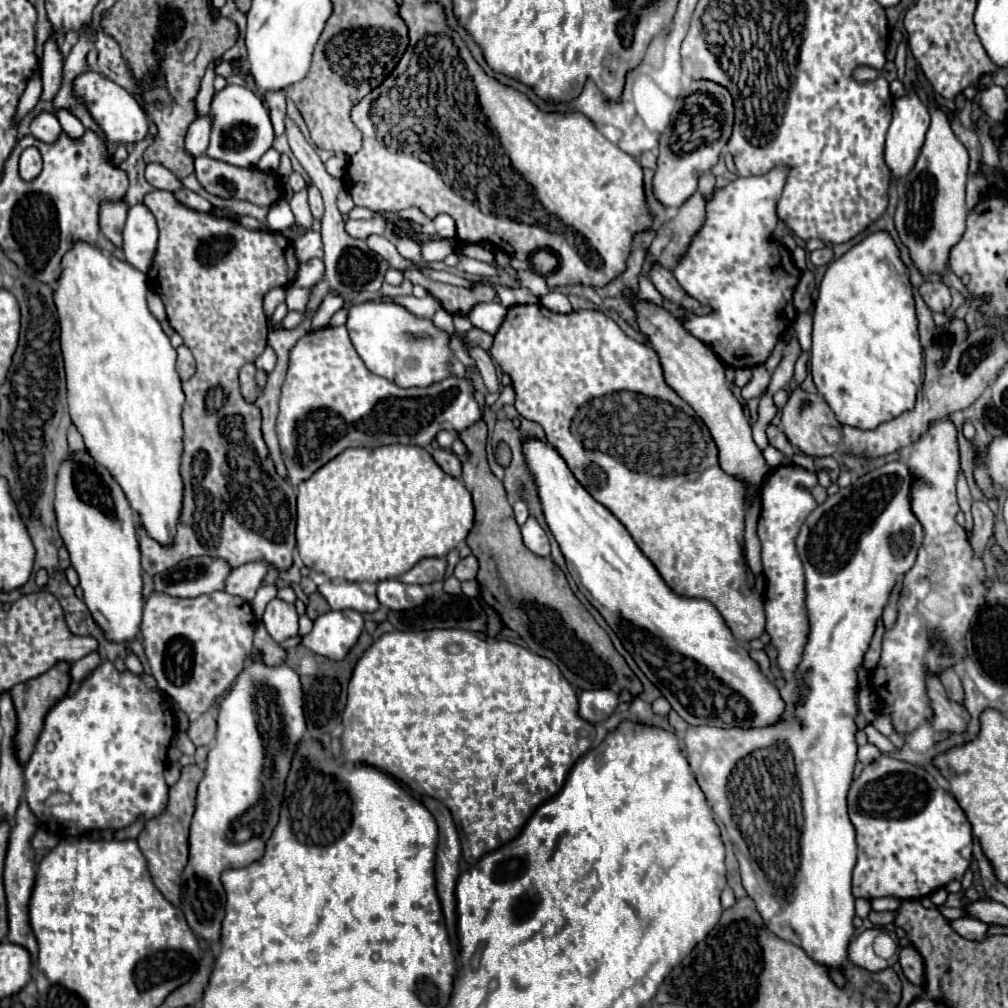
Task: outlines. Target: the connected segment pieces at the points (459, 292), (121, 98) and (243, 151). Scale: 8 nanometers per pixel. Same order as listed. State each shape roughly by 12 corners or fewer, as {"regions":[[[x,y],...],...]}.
{"regions":[[[405,271],[405,279],[425,287],[445,311],[467,315],[495,291],[487,285],[455,287]],[[99,73],[73,95],[101,127],[109,157],[147,135],[131,93]],[[227,85],[213,95],[207,155],[255,167],[273,145],[261,97]]]}

